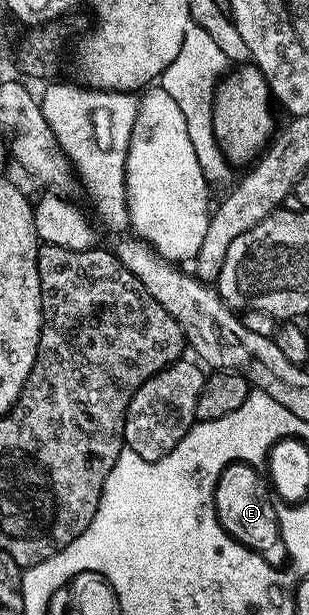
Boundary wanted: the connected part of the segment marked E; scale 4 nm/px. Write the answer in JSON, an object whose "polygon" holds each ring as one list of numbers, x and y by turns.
{"polygon":[[233,467,229,469,223,476,223,481,219,485,219,519,223,519,223,525,229,527,229,533,233,533,237,539,243,539,247,541,253,549,269,549,273,545,279,545,279,551,269,551,269,557,271,561,275,561,275,567,281,565,279,561,279,555,281,555,281,549,287,547,287,539,279,533,279,497,269,493,267,491,267,481,269,477,263,475,263,471,253,471,253,469,245,469,245,467]]}

